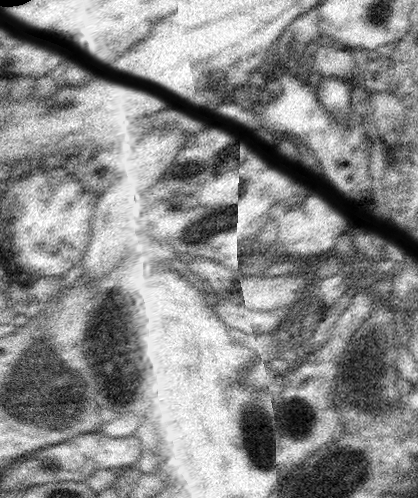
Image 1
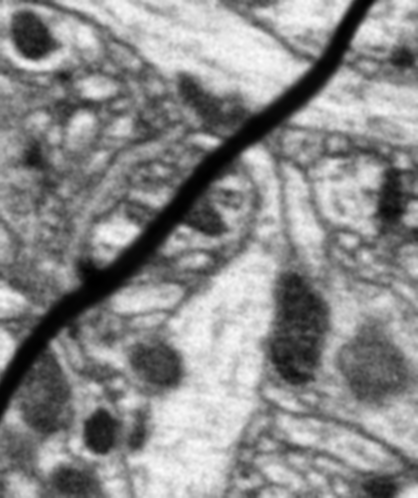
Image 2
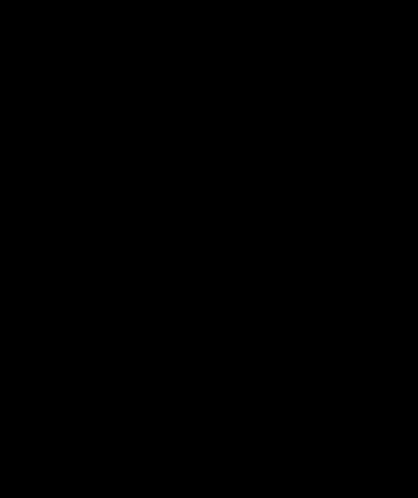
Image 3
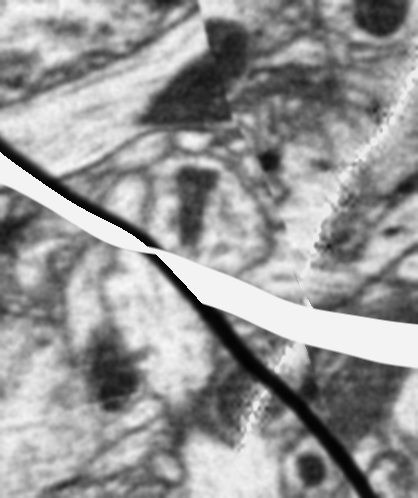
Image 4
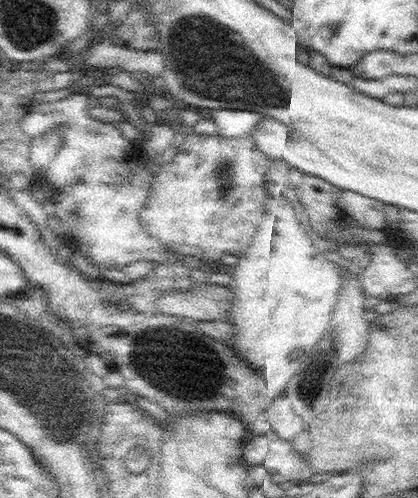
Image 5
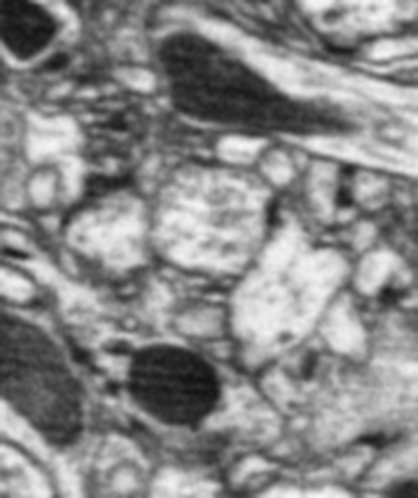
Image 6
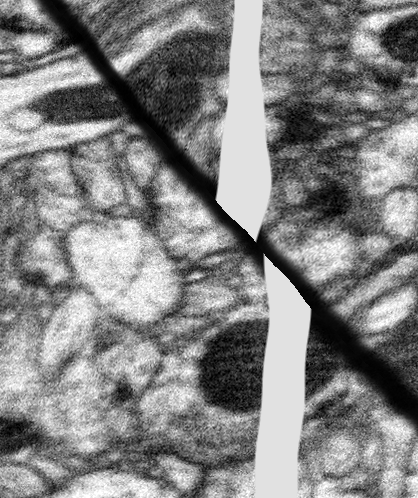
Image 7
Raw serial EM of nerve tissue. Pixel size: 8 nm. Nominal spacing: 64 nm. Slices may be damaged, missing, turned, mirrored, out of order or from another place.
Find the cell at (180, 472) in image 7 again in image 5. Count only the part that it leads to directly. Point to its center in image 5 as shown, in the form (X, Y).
(260, 450)

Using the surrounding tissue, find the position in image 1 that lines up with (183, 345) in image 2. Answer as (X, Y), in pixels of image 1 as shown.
(213, 358)

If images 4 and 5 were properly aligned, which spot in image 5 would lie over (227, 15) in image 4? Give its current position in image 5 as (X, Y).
(186, 12)

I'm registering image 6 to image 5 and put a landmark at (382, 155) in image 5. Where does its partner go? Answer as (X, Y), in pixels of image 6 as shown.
(391, 125)

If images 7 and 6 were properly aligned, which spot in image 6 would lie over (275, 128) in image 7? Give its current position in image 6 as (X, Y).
(142, 119)

